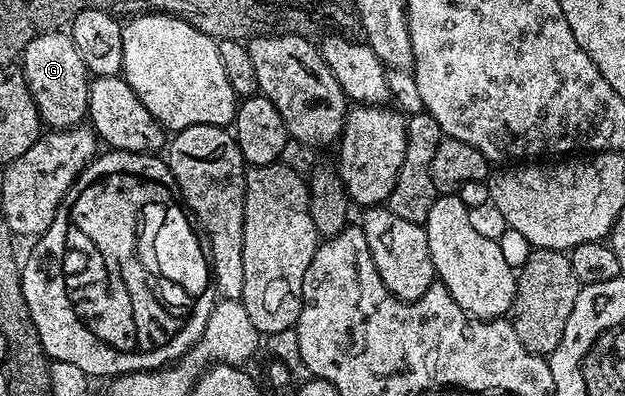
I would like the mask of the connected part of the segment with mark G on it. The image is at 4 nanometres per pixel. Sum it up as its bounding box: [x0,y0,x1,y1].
[21,31,92,130]

